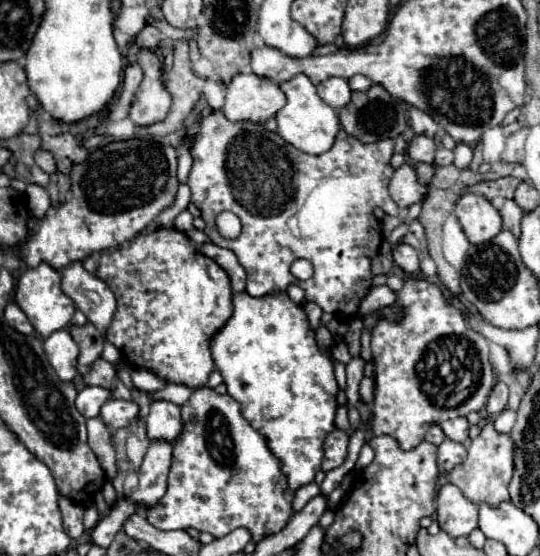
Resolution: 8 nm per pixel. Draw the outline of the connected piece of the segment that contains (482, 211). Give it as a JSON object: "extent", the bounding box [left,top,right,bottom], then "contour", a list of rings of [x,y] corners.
{"extent":[455,193,501,245],"contour":[[[465,193],[455,205],[455,215],[473,245],[487,243],[501,231],[499,211],[481,195]]]}

